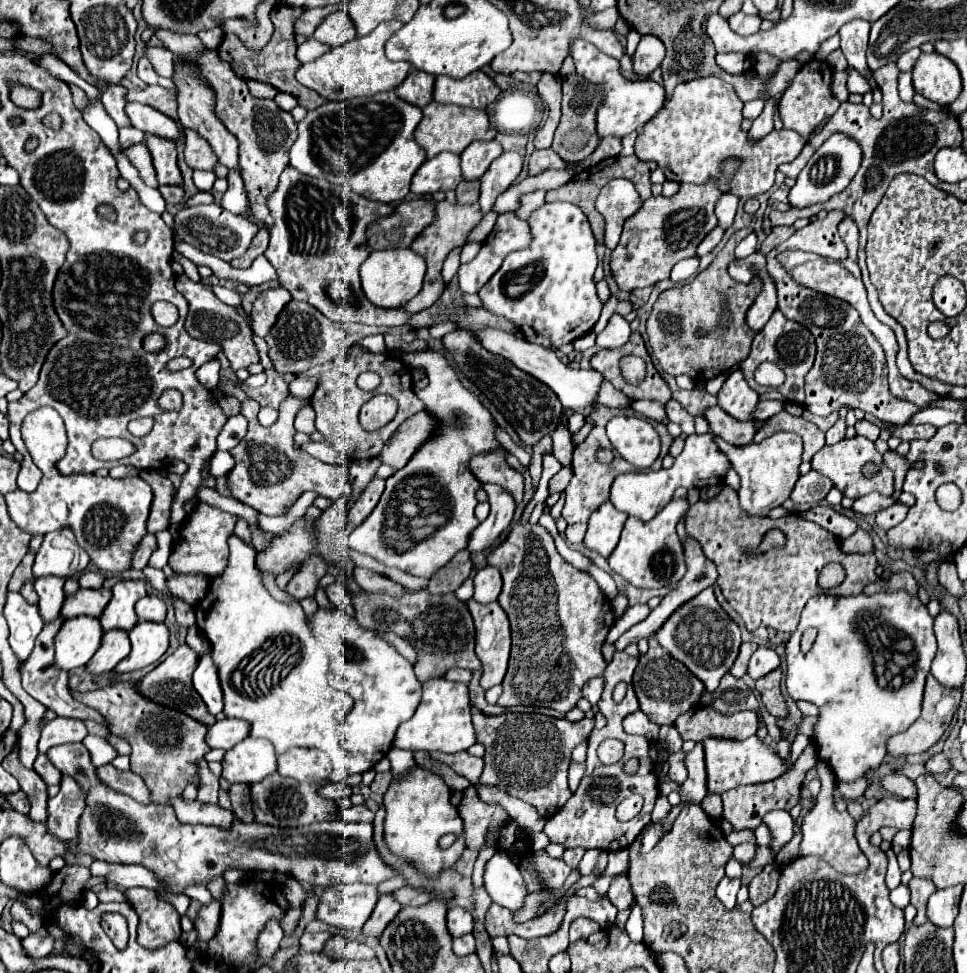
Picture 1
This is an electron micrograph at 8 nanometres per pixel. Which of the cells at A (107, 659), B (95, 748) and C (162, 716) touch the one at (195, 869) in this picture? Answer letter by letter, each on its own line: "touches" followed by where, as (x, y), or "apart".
A: apart
B: touches (89, 754)
C: touches (157, 803)

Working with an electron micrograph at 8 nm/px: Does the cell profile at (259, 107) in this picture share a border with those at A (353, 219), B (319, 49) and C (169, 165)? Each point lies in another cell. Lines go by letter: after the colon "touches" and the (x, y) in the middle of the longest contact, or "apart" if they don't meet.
A: touches (270, 194)
B: apart
C: apart

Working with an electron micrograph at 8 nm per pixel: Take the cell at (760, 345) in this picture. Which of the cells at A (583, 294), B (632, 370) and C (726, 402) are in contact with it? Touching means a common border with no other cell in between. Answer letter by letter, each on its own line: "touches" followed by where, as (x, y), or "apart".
A: apart
B: apart
C: touches (747, 381)

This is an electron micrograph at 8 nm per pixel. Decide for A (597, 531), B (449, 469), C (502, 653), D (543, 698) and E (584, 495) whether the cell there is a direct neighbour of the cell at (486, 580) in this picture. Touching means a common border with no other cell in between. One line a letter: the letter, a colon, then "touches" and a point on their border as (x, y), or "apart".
A: apart
B: apart
C: touches (482, 602)
D: touches (501, 578)
E: apart

